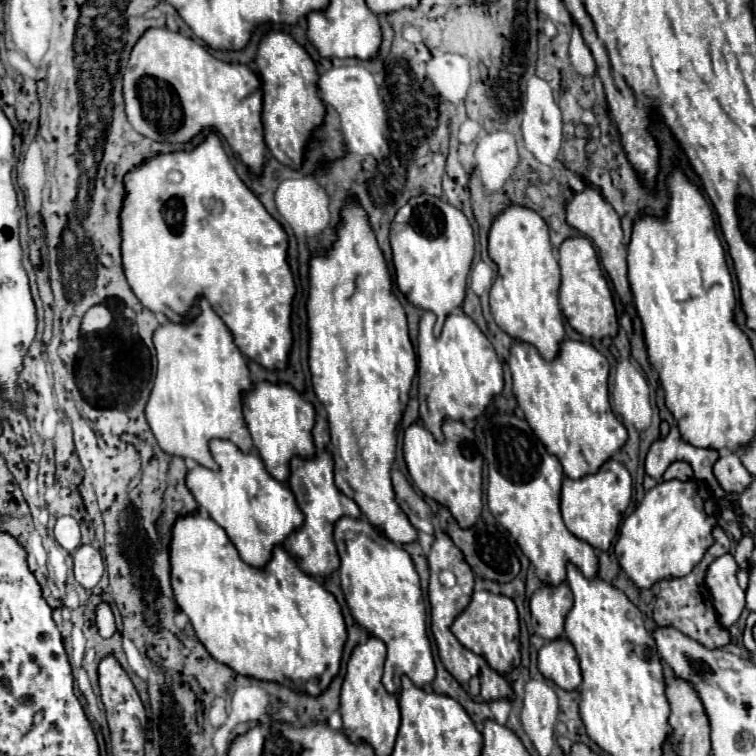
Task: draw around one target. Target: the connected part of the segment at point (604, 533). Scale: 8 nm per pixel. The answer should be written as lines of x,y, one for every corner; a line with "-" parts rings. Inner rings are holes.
614,458
608,460
594,476
584,476
580,480
564,478
562,482
562,516
566,528
580,540
588,542
592,548
608,550
614,536
618,534
620,520
624,516
624,510
630,504
632,496
632,478
624,464
616,462

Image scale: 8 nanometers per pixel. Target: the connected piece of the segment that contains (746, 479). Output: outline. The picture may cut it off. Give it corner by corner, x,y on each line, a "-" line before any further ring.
734,452
718,458
718,462
714,464
714,476
728,494
740,494
752,482
750,472
742,466
740,458

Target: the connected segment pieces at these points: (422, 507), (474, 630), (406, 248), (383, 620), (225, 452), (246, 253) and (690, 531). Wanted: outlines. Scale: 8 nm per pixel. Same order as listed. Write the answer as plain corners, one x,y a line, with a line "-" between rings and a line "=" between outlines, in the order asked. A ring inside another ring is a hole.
400,470
392,472
392,484
394,484
394,492
396,492
396,500
400,504
400,508
406,512
408,520
412,522
412,526
420,532
428,532
434,534
434,526
432,526
432,510
430,506
424,502
424,498
410,486
410,482
404,478
404,474
=
486,590
474,592
468,608
454,620
452,632
460,640
460,644
482,656
496,672
508,674
514,668
514,654
520,652
520,626
516,604
508,596
492,594
=
420,194
416,198
410,198
408,204
404,208
400,208
390,224
390,246
392,246
392,256
394,256
394,270
396,270
396,286
398,290
406,296
406,300
416,306
416,308
422,308
422,310
430,310
436,314
438,322
434,326
434,336
440,336
442,332
442,324
446,320
446,316
454,310
454,308
460,308
462,302
464,302
464,296
466,296
466,280
468,280
468,272
470,272
470,264
472,264
472,258
474,258
474,232
472,232
472,226
468,222
468,218
462,214
462,210
454,208
452,204
448,204
444,198
436,198
436,196
430,196
430,194
=
342,518
334,528
334,540
340,554
340,582
350,612
360,628
380,638
386,648
386,668
382,684
390,694
400,692
400,678
406,674
416,688
432,684
436,676
432,646
426,634
426,606
420,590
420,578
414,570
410,554
384,536
376,536
376,528
364,518
=
212,440
210,450
220,470
212,472
204,466
196,466
188,472
188,488
200,508
226,530
242,560
254,568
264,568
272,558
274,546
280,546
292,534
292,528
300,528
304,514
290,488
266,472
256,452
244,454
230,440
=
210,134
198,148
194,148
192,152
174,152
174,154
158,154
150,160
146,160
140,168
132,170
126,174
124,178
126,184
126,200
124,200
124,208
120,214
120,222
122,222
122,264
124,264
124,272
128,278
130,288
134,290
134,294
138,296
138,300
152,312
162,312
164,306
174,310
176,314
180,314
182,318
188,318
186,314
192,310
192,306
196,306
202,296
210,302
210,306
214,308
214,312
226,322
226,326
232,330
234,334
234,342
240,348
240,352
244,356
248,356
250,360
258,362
260,366
268,368
268,370
286,370
288,366
288,354
292,348
292,328
290,328
290,308
292,308
292,300
296,294
296,284
294,284
294,276
288,264
288,236
282,230
282,226
266,212
266,208
260,204
260,200
246,188
246,184
238,178
234,166
228,160
228,154
224,152
220,140
216,134
=
668,480
668,482
660,482
656,484
652,490
646,492
644,500
640,502
640,506
624,520
622,530
620,530
620,538
614,546
616,550
616,558
620,562
620,568
624,570
624,574
636,582
638,588
650,588
654,586
658,580
670,580
670,578
680,578
686,576
688,572
692,572
692,568
702,560
704,552
712,546
712,528
716,526
716,512
706,512
706,506
712,504
712,496
708,494
708,490
696,482
696,480

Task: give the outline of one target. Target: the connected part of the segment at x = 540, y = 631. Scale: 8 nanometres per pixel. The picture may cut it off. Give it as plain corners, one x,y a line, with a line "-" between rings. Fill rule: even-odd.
566,582
560,586
544,586
530,598
530,614
534,630
544,640
556,640
564,632
564,618
572,608
572,590

